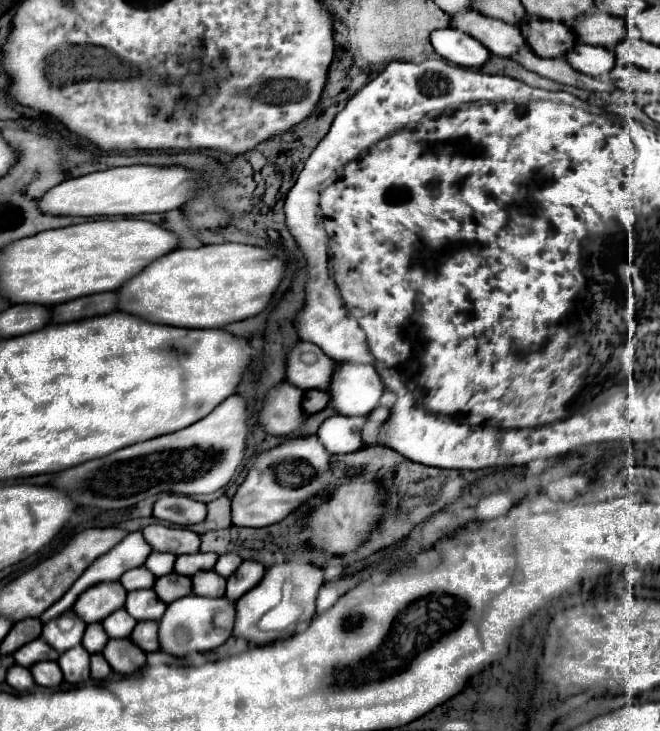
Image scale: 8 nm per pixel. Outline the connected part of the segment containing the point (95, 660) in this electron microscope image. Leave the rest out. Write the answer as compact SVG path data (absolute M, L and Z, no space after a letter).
M91 654L91 676L95 680L103 680L111 674L111 666L103 658L103 654Z

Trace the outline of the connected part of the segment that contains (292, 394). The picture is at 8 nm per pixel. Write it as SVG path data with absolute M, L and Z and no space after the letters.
M283 382L275 386L265 400L265 406L259 414L261 426L281 438L297 436L305 424L305 414L301 408L303 402L303 390L297 386Z

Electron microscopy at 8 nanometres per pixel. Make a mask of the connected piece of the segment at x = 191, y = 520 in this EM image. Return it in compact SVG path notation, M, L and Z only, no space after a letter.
M161 494L153 506L153 516L177 526L189 526L189 524L199 524L205 520L207 506L187 496Z

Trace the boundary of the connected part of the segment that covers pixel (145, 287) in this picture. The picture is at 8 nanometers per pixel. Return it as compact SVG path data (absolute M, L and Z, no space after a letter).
M209 244L195 250L177 248L171 254L165 254L157 262L151 262L147 270L131 278L119 288L119 310L129 314L139 314L151 322L179 326L179 328L223 328L227 324L247 320L251 316L261 314L273 294L281 286L285 276L285 262L275 258L267 248L249 246L249 244Z

